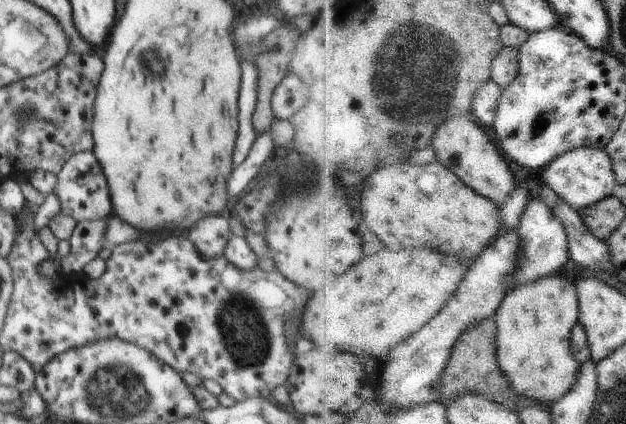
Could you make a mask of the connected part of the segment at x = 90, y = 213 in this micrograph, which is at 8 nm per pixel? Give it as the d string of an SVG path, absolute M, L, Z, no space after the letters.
M84 151L69 158L56 178L58 180L53 193L59 198L60 213L67 214L76 223L104 220L113 215L108 183L92 151Z

